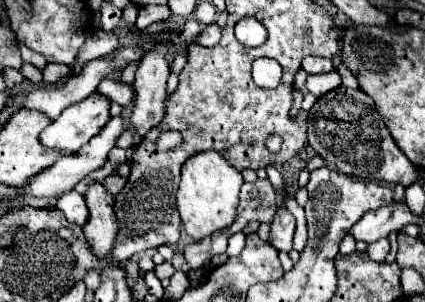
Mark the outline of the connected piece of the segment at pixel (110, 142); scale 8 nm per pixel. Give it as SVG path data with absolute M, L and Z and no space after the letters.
M117 116L117 118L111 118L107 122L107 126L101 130L99 136L95 136L93 140L89 140L81 150L79 154L75 156L61 156L51 168L47 168L47 172L41 172L35 180L31 180L31 184L27 184L23 188L23 194L17 196L17 198L27 198L27 196L37 196L37 198L57 198L59 194L65 194L67 190L73 190L75 184L85 178L87 174L91 174L93 170L99 170L105 162L107 162L107 154L109 150L115 146L115 140L117 136L123 132L123 120Z

